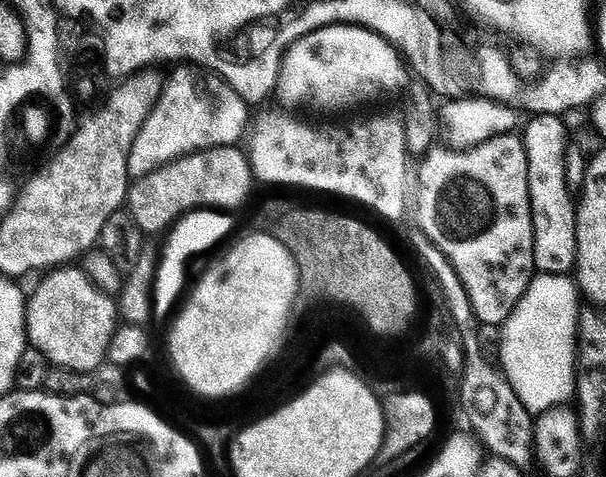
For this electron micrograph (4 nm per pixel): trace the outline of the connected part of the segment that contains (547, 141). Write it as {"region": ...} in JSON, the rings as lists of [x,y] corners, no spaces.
{"region":[[[537,114],[528,121],[530,122],[527,124],[525,132],[522,132],[522,139],[529,160],[529,192],[530,203],[533,204],[534,267],[541,274],[569,275],[577,267],[578,260],[577,203],[566,180],[570,132],[567,132],[565,119],[562,116]]]}

